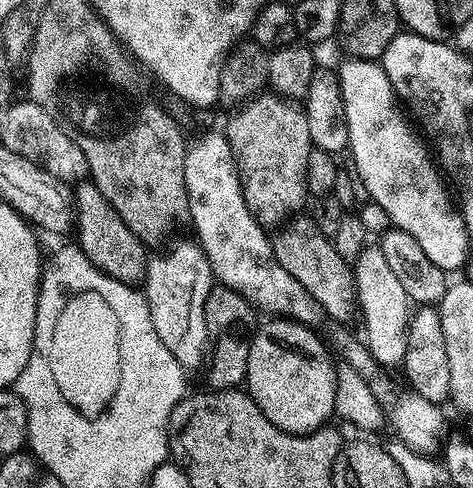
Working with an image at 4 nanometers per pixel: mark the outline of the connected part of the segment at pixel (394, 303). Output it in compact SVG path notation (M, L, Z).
M375 244L368 245L361 251L354 264L353 275L357 306L363 314L365 324L363 340L367 350L380 367L402 365L407 348L407 326L411 311L411 301L405 287L397 281L397 275L389 269L389 263Z

